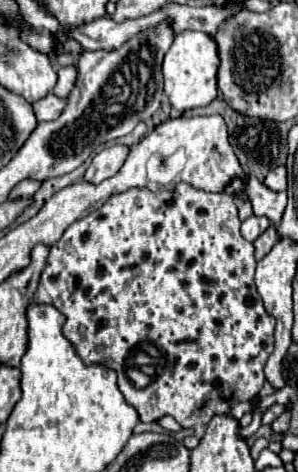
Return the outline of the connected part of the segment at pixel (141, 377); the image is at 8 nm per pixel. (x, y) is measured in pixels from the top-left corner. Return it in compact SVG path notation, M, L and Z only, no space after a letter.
M181 184L173 192L169 190L149 192L145 188L133 188L123 194L115 194L99 210L73 222L63 232L59 242L51 246L47 266L41 272L33 302L51 304L61 314L65 314L63 336L73 344L75 352L85 364L101 364L117 372L119 390L125 396L125 402L131 404L139 412L141 422L157 422L163 416L173 416L183 428L193 428L197 424L205 426L213 416L227 414L235 404L247 402L249 398L261 392L263 382L265 382L263 366L265 366L267 356L273 350L275 318L269 316L269 312L265 310L261 296L257 294L255 284L253 284L253 274L257 266L255 246L253 242L247 242L241 236L239 228L241 228L241 220L237 218L235 198L229 194L203 192L203 190L195 190L189 184Z

